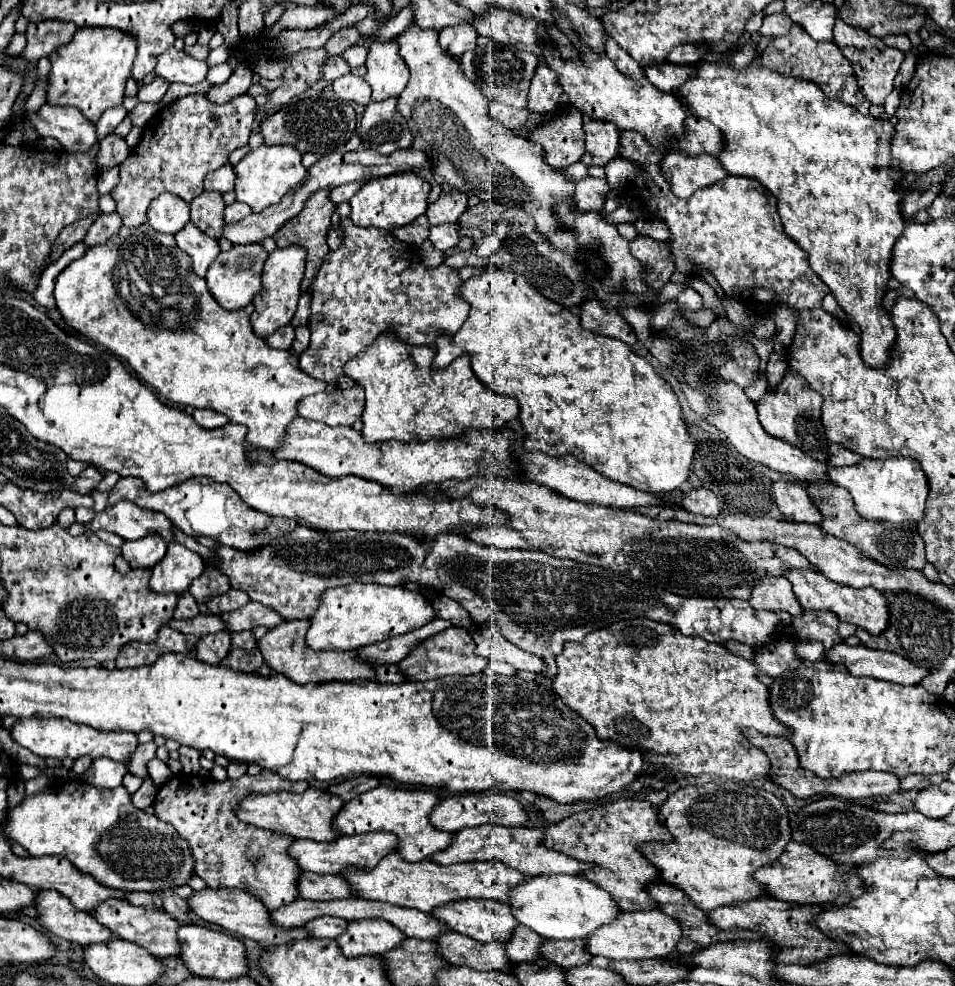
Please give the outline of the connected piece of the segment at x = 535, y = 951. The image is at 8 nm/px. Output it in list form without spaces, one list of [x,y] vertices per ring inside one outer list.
[[[516,926],[510,944],[508,944],[508,958],[512,958],[512,962],[536,962],[542,958],[542,944],[544,938],[534,934],[534,930],[526,928],[526,926]]]

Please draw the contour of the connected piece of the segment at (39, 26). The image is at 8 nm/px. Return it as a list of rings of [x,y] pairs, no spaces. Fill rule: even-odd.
[[[30,22],[26,28],[26,48],[22,54],[30,60],[50,56],[54,50],[66,46],[76,32],[72,22]]]

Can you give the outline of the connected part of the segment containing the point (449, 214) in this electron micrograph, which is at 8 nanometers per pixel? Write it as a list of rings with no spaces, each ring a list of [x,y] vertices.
[[[456,190],[442,194],[434,204],[428,204],[426,216],[428,216],[430,224],[438,226],[438,224],[446,224],[446,222],[458,222],[458,218],[466,210],[466,200],[468,200],[468,196],[462,192],[456,192]]]

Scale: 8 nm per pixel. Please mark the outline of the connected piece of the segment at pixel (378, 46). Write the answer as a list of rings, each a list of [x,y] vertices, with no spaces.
[[[396,38],[372,44],[366,58],[366,68],[368,72],[364,80],[372,88],[374,102],[398,96],[408,82],[408,66],[398,54]]]

